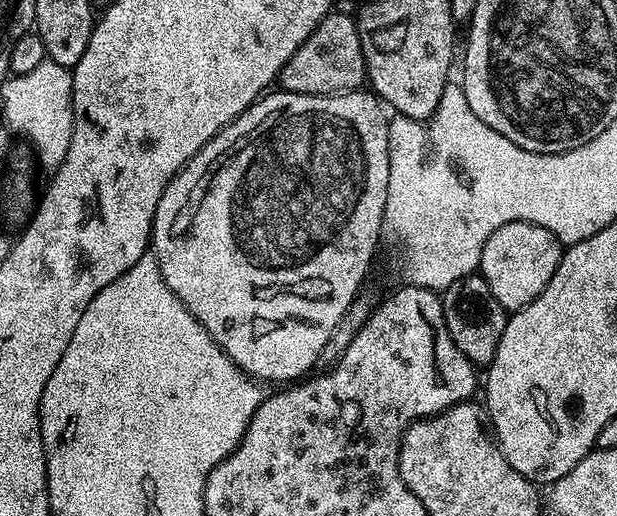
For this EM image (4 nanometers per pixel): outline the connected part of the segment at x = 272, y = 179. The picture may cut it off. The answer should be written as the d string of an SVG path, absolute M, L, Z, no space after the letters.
M274 91L266 92L260 99L254 101L251 108L240 113L226 129L220 129L218 133L185 164L185 168L180 169L177 175L171 179L171 183L163 191L163 195L159 199L159 207L155 211L153 232L151 234L151 249L152 252L157 254L157 262L163 271L163 279L167 283L167 287L171 287L171 291L175 291L175 295L187 307L187 311L191 311L191 315L195 315L195 319L199 319L199 323L213 336L215 343L243 372L249 374L250 377L261 383L266 383L265 381L285 381L281 383L293 383L298 379L304 378L306 374L310 372L308 369L311 368L312 365L316 366L318 362L320 362L323 346L326 345L327 339L331 339L331 331L335 331L335 327L343 319L343 315L348 311L349 305L354 297L358 296L360 289L357 288L360 287L361 280L364 279L365 272L368 271L369 264L373 261L373 252L379 249L379 242L382 240L381 220L383 219L383 213L381 212L381 199L383 197L383 161L389 156L389 148L387 147L387 139L389 138L389 117L387 116L386 106L383 104L381 98L372 91L354 91L327 97L303 95L302 93L287 93L284 91L273 92Z

